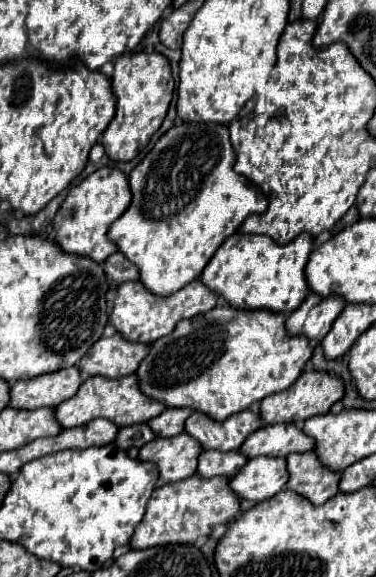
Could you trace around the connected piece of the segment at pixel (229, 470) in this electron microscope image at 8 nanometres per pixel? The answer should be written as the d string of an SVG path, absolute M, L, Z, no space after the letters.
M204 450L198 458L198 474L204 478L212 476L234 476L248 458L240 450L220 452L220 450Z

